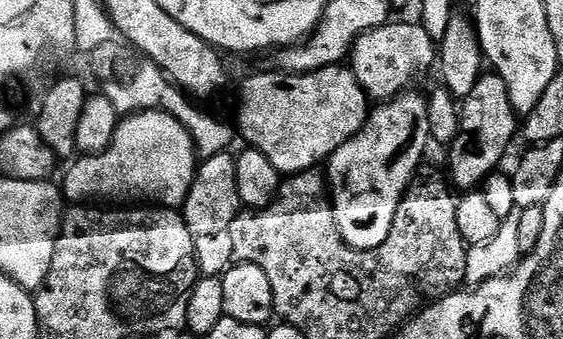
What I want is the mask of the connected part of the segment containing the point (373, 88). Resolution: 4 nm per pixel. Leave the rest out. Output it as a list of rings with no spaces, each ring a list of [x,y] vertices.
[[[390,21],[385,27],[379,27],[362,37],[358,37],[358,41],[352,47],[350,70],[356,74],[356,80],[362,85],[362,89],[368,95],[369,100],[387,101],[395,99],[405,89],[411,88],[413,86],[412,78],[419,71],[428,71],[431,67],[433,70],[437,59],[437,44],[432,41],[430,34],[426,33],[426,29],[419,22],[396,23],[396,21]]]

